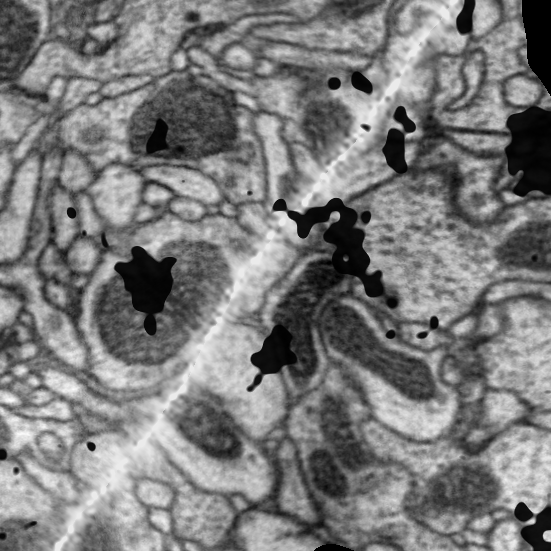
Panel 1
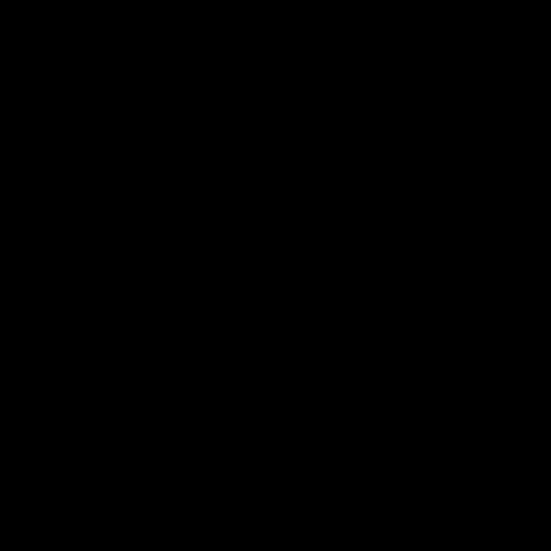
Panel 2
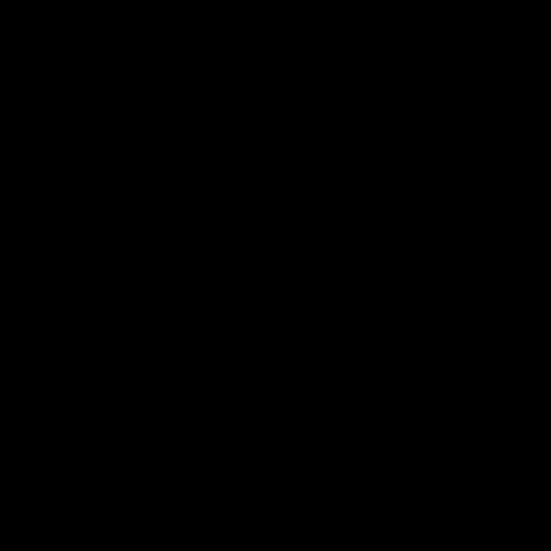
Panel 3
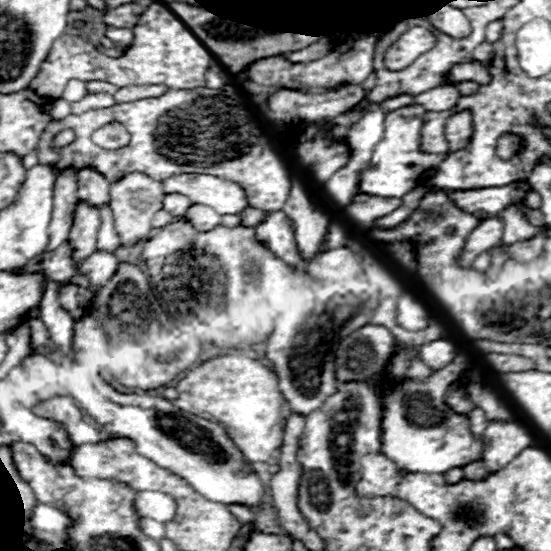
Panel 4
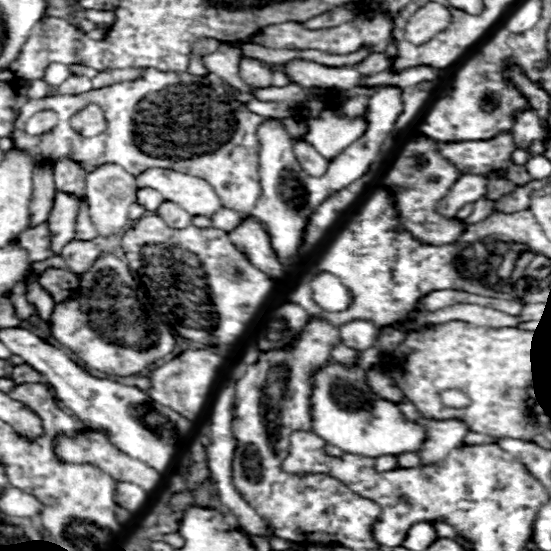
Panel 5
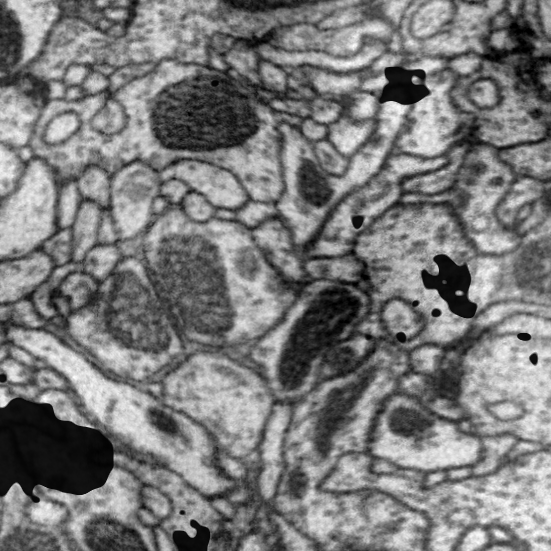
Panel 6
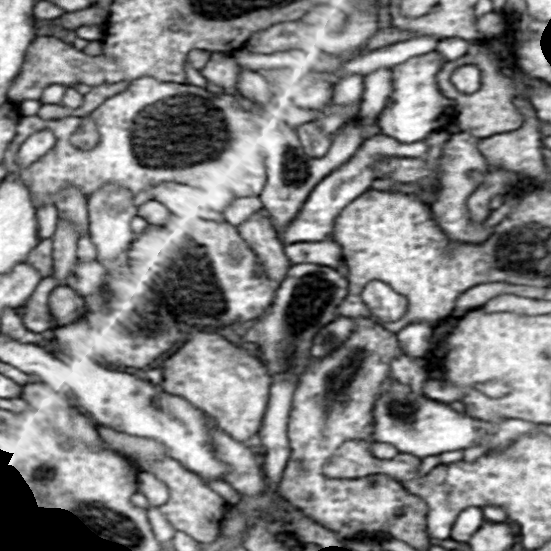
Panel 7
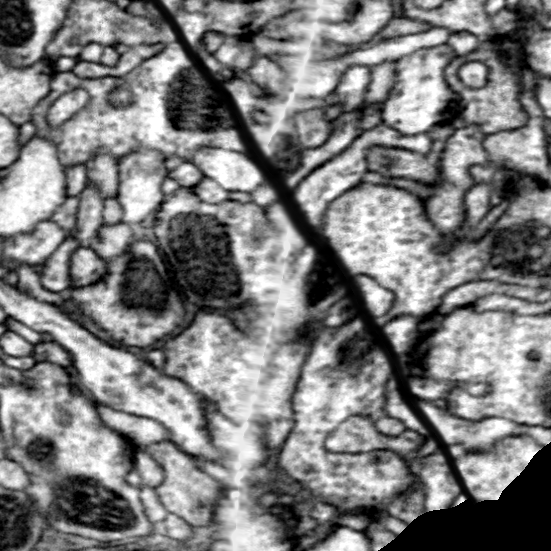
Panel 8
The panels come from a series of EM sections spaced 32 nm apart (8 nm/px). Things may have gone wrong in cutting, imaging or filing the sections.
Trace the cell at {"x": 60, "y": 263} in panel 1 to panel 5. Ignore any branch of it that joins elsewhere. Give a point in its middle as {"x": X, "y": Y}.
{"x": 37, "y": 241}

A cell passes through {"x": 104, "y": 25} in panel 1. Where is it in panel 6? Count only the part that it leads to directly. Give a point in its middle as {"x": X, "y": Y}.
{"x": 119, "y": 16}

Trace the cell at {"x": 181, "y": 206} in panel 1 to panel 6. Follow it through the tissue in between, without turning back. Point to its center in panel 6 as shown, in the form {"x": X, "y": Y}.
{"x": 195, "y": 206}

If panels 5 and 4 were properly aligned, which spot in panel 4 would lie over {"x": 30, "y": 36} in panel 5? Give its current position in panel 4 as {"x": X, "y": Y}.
{"x": 51, "y": 54}

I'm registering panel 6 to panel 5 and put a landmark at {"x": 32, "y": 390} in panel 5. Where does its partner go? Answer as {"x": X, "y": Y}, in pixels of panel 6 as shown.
{"x": 55, "y": 394}

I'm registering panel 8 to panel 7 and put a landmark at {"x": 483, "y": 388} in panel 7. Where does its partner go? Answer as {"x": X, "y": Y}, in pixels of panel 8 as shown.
{"x": 466, "y": 386}

